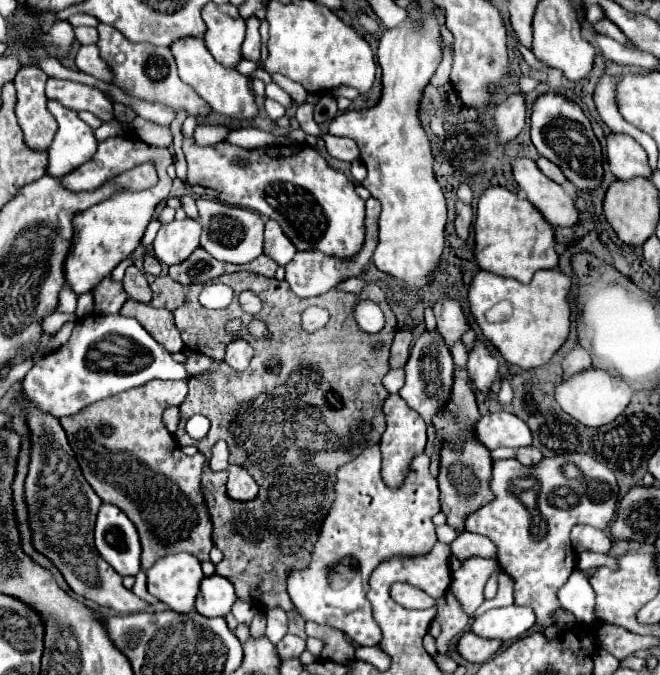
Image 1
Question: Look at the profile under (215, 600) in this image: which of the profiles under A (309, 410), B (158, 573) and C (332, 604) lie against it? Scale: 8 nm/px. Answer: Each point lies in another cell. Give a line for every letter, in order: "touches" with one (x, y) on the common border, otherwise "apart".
A: touches (229, 580)
B: touches (196, 592)
C: apart

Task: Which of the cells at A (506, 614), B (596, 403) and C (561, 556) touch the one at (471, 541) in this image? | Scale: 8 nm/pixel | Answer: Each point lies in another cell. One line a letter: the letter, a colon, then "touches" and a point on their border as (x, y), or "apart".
A: apart
B: apart
C: touches (487, 538)

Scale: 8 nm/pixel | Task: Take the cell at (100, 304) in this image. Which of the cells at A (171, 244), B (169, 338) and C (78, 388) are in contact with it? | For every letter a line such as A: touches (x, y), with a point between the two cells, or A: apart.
A: apart
B: touches (121, 305)
C: touches (105, 314)

